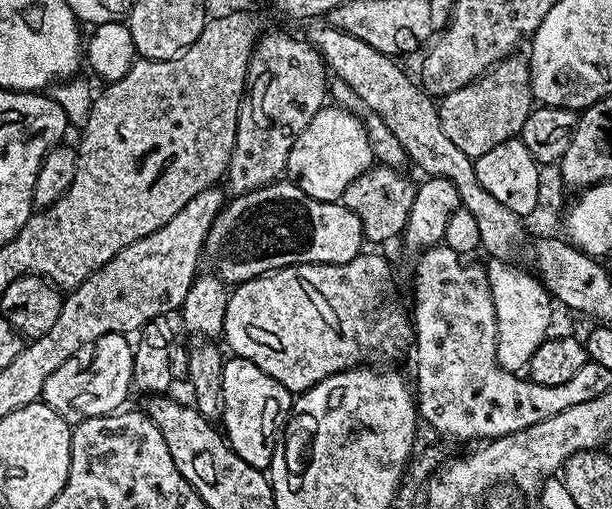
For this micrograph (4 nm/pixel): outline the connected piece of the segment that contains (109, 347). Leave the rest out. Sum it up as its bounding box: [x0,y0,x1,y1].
[41,332,134,426]

